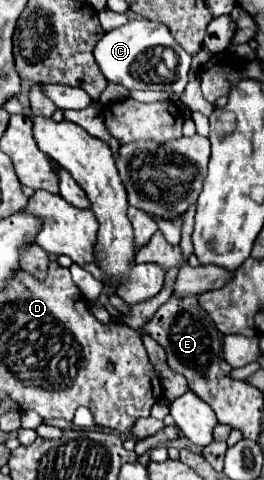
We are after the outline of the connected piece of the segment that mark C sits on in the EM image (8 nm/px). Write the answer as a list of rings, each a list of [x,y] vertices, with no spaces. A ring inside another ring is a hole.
[[[133,19],[123,27],[117,27],[101,37],[101,41],[95,45],[95,61],[107,81],[119,83],[129,91],[135,89],[153,89],[153,91],[173,91],[177,97],[183,93],[187,85],[187,73],[191,65],[191,55],[185,53],[177,41],[171,37],[169,29],[157,21],[149,19]],[[173,49],[177,55],[177,69],[169,71],[167,75],[159,73],[159,63],[163,61],[163,51]]]

